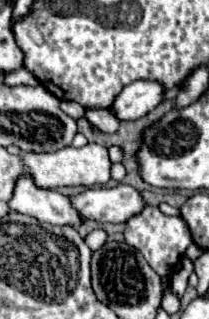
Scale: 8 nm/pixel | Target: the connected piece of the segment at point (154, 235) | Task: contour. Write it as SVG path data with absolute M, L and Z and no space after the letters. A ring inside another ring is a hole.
M147 205L141 215L131 217L125 225L127 225L125 233L123 233L125 235L125 243L131 245L131 247L135 247L137 251L141 251L145 255L145 259L149 261L149 265L153 267L153 271L161 275L163 289L167 289L169 281L171 281L169 277L171 277L173 269L179 265L181 257L185 255L185 249L193 243L187 223L181 217L167 217L157 207Z

